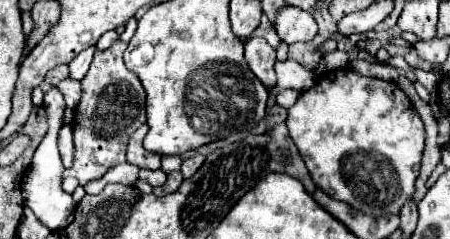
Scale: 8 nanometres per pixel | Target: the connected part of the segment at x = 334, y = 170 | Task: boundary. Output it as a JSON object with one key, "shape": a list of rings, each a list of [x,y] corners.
{"shape":[[[349,68],[326,71],[317,76],[315,84],[301,92],[299,100],[289,108],[287,130],[313,182],[327,196],[341,200],[367,216],[399,214],[403,204],[413,198],[425,148],[425,128],[417,110],[397,84],[367,78]]]}

